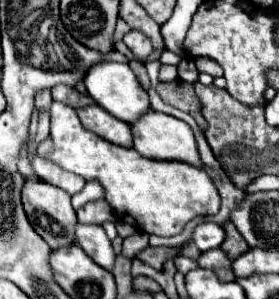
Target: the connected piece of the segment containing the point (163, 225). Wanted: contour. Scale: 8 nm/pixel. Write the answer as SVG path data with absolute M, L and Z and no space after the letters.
M52 101L52 151L46 155L64 171L76 173L86 181L98 181L104 187L106 201L116 209L116 217L124 223L140 227L138 231L170 237L184 229L184 225L202 215L216 215L220 209L220 195L204 169L190 167L178 161L154 161L138 155L134 149L118 147L102 137L86 131L76 111L64 103Z

